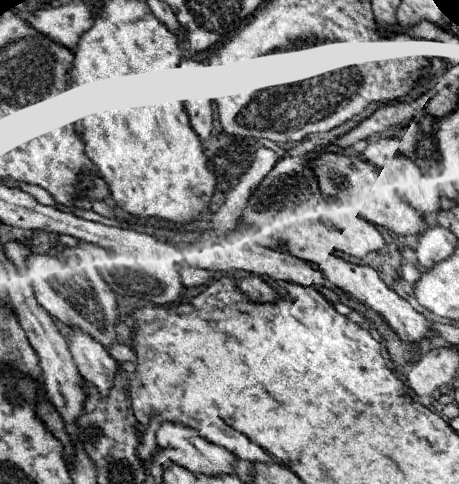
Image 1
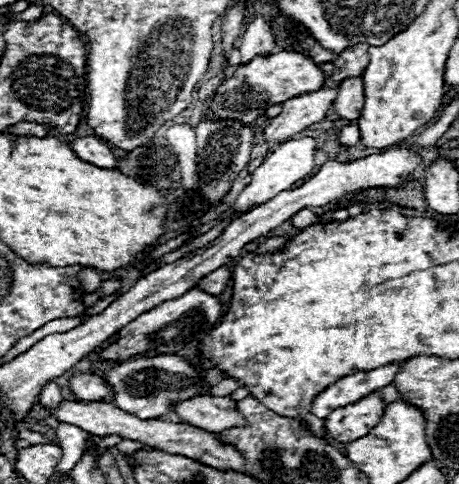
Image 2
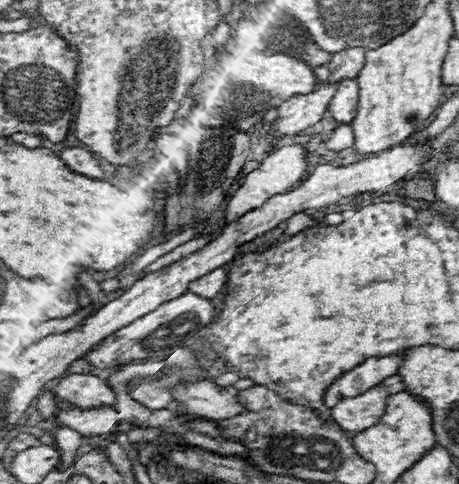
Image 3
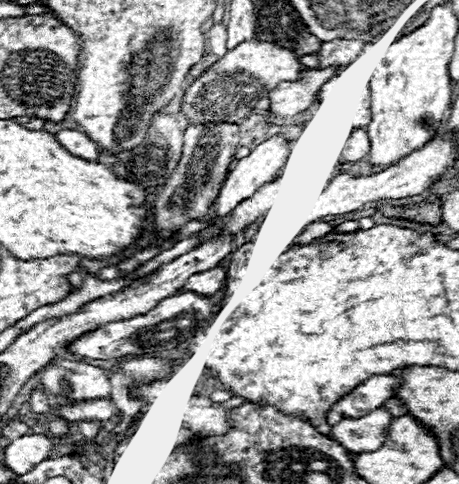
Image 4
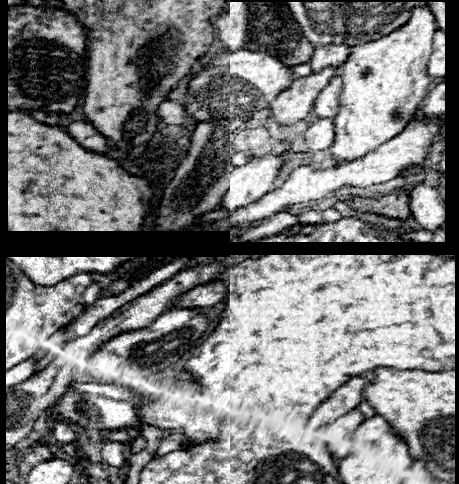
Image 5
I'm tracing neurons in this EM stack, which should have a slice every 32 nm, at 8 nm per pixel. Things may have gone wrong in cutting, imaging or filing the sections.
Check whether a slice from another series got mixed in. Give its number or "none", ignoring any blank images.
none

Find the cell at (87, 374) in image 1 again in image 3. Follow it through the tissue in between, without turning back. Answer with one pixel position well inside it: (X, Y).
(208, 400)

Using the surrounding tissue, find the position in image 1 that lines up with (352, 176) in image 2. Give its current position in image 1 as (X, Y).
(378, 298)

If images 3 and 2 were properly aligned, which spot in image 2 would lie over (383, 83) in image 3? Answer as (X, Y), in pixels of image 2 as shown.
(387, 80)

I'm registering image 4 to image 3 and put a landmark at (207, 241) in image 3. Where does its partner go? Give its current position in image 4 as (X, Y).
(206, 235)

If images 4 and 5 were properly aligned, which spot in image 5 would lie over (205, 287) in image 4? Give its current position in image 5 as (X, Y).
(208, 300)

